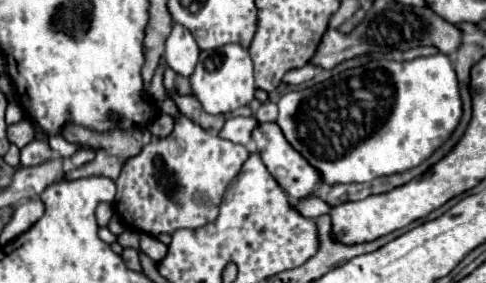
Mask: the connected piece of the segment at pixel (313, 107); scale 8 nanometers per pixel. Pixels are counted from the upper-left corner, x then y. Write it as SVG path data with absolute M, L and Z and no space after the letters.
M443 53L431 55L431 57L417 57L413 61L391 61L391 59L381 59L381 61L369 61L363 67L355 67L355 69L347 69L343 73L339 73L337 77L331 77L323 83L317 83L313 87L307 87L303 91L289 91L279 99L279 117L277 117L277 125L281 127L283 135L287 137L287 141L313 165L321 171L321 177L325 183L337 185L337 183L355 183L355 181L373 181L377 177L385 177L385 175L393 175L393 173L403 173L409 171L417 165L421 165L427 157L431 157L457 129L459 121L463 115L463 101L461 101L461 93L459 93L459 81L455 75L455 69L451 65L451 59Z

